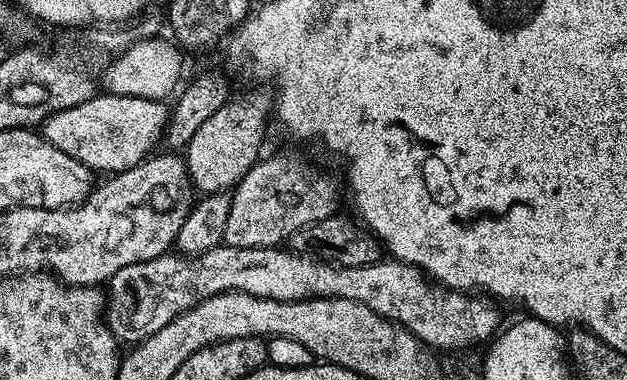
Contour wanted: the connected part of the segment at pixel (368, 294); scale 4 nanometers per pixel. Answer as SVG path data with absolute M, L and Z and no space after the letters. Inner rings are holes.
M223 243L213 245L204 253L177 255L169 251L161 257L119 268L106 287L105 321L119 342L126 341L128 345L137 345L150 339L154 331L162 331L162 327L166 327L166 323L170 323L178 315L190 311L198 303L219 293L245 293L279 301L304 301L307 297L354 299L370 307L370 311L403 325L417 339L436 351L464 349L467 345L478 344L479 341L487 342L501 328L500 313L496 310L498 305L495 300L484 295L473 295L468 291L445 289L443 285L429 280L423 269L417 269L416 266L408 265L404 261L381 259L362 267L342 267L321 261L312 255L293 253L284 247L243 249Z

